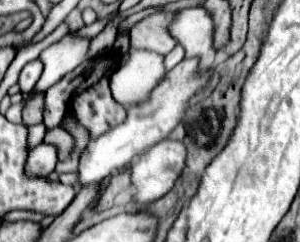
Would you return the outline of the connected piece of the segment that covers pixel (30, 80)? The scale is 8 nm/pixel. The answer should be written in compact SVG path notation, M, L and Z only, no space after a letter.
M33 60L33 62L25 64L25 68L21 70L21 76L19 76L19 86L21 86L23 94L29 94L33 90L33 86L37 84L41 72L43 72L41 60Z

